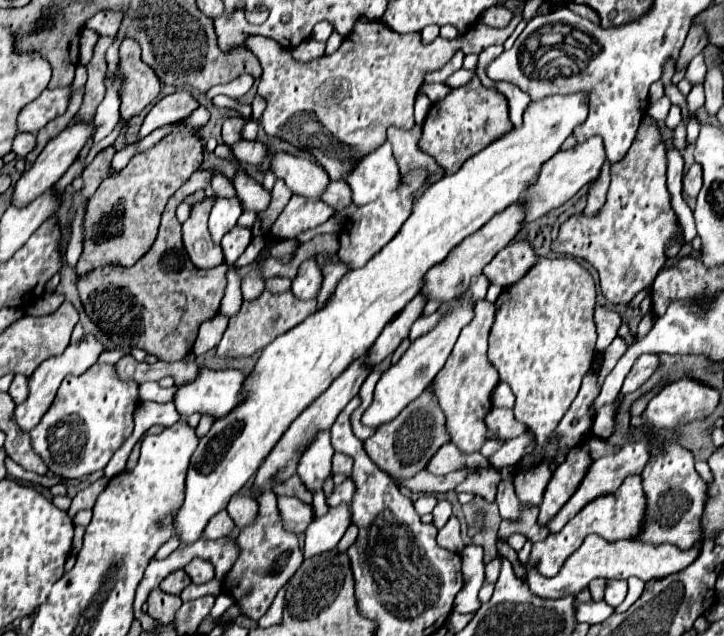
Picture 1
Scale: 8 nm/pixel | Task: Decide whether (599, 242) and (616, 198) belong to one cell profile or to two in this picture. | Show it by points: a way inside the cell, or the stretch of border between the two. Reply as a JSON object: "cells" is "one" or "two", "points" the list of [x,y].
{"cells":"one","points":[[609,231]]}

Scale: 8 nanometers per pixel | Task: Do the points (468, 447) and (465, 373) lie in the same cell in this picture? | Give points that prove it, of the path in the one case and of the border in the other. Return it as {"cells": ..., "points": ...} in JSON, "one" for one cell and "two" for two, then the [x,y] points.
{"cells":"one","points":[[461,427],[467,382]]}

